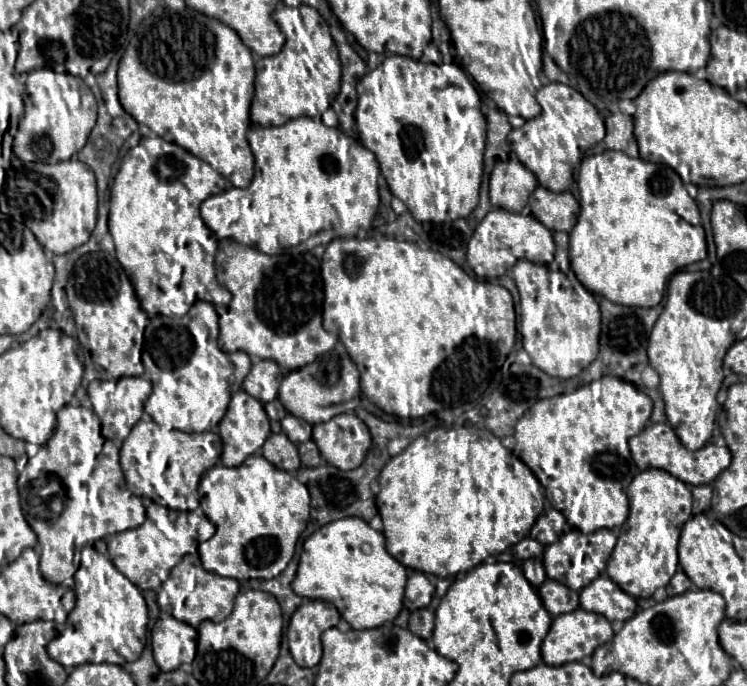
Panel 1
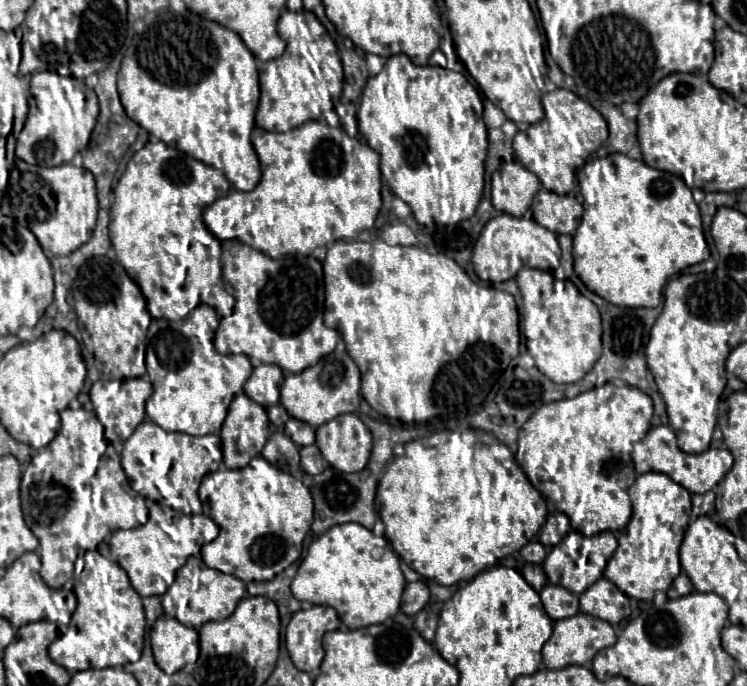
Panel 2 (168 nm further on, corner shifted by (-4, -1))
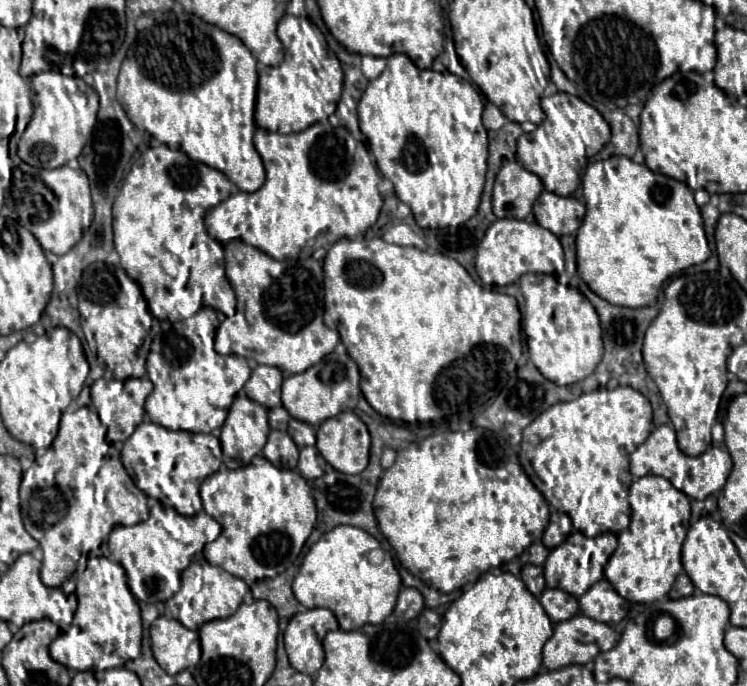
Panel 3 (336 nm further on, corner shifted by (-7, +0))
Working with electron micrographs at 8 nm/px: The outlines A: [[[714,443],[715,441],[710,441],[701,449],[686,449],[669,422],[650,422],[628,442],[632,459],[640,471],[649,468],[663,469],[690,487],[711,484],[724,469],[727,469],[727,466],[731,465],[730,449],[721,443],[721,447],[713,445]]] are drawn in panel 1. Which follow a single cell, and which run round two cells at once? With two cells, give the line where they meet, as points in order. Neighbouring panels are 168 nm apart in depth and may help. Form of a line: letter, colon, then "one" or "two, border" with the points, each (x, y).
A: one

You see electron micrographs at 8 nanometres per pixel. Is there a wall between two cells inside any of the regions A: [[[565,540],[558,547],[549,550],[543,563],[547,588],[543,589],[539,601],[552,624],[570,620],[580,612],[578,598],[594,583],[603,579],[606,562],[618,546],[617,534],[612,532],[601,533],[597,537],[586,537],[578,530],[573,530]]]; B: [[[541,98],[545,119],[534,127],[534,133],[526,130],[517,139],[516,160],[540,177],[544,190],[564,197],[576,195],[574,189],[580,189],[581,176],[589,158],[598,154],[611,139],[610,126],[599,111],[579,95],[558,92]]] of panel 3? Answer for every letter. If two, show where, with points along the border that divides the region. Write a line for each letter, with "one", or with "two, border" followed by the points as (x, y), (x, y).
A: two, border (547, 588), (561, 588), (577, 598)
B: one

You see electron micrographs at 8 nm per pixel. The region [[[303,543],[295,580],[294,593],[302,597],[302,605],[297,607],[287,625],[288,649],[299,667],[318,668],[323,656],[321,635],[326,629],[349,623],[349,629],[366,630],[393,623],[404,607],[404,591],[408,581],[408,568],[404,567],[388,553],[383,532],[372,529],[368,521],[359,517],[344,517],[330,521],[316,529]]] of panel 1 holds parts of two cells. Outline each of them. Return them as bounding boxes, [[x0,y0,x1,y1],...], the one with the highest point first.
[[292,517,408,630],[287,600,343,668]]

